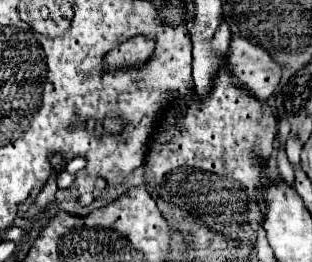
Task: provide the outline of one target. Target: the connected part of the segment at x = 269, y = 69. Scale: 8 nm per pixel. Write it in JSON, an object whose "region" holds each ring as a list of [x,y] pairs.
{"region":[[[232,35],[230,41],[228,65],[232,67],[236,81],[240,81],[240,85],[248,85],[252,95],[260,101],[266,101],[282,79],[280,65],[276,65],[264,49],[236,35]]]}

